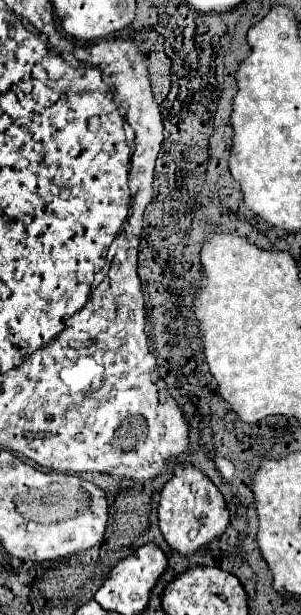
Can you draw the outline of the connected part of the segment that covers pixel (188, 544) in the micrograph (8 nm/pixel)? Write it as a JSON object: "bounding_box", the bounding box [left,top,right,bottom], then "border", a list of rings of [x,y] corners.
{"bounding_box":[159,465,229,555],"border":[[[191,465],[175,467],[175,475],[161,489],[159,501],[159,529],[165,541],[181,555],[195,555],[201,547],[217,541],[229,527],[229,509],[219,489]]]}

